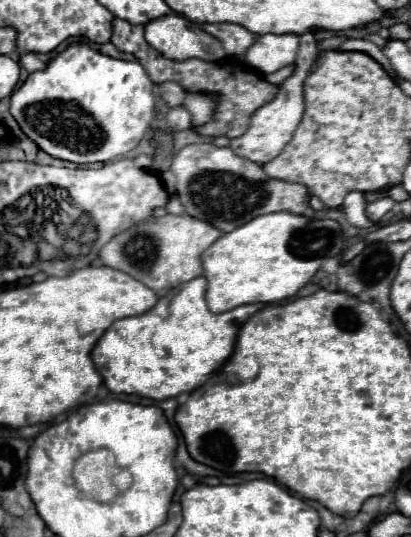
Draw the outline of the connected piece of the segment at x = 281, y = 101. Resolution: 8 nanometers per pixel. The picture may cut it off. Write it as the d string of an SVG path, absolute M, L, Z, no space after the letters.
M314 33L300 35L300 49L298 49L298 57L294 61L296 71L280 85L278 95L252 115L250 129L246 129L244 135L230 141L230 149L236 155L240 155L244 159L252 159L252 163L266 165L284 149L284 145L292 139L292 135L294 135L294 131L296 131L296 127L304 115L304 89L302 89L302 85L304 85L304 79L310 73L316 57L318 57L318 45L316 45Z

